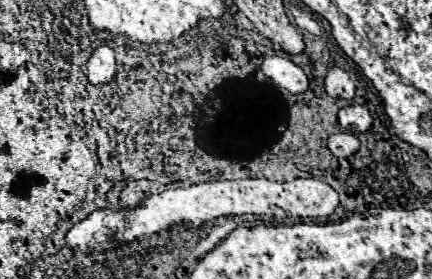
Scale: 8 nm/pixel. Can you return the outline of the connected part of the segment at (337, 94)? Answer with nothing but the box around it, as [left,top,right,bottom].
[324,68,355,100]

